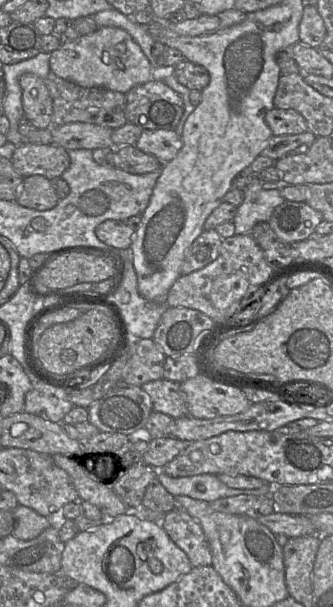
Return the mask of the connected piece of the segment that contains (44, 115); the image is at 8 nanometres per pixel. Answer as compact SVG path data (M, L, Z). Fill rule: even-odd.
M24 73L19 78L24 116L38 129L53 126L53 99L45 80L33 73Z

